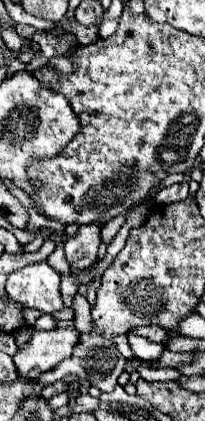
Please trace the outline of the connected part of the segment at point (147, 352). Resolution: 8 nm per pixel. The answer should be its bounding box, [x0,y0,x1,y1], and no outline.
[130,336,164,360]

